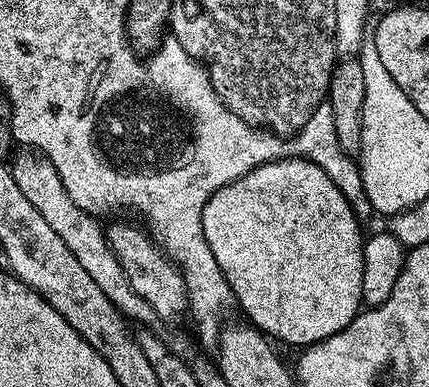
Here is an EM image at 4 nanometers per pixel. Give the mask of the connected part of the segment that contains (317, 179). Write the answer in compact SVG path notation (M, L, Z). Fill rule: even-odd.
M292 157L290 159L278 159L272 163L263 163L260 167L254 167L249 173L242 175L237 181L227 183L209 201L203 210L201 225L205 233L205 241L209 241L209 249L213 249L213 257L217 265L221 265L221 273L225 273L225 281L229 281L229 289L237 307L244 311L246 318L252 327L258 328L264 335L272 340L280 339L283 343L292 343L296 349L310 347L312 343L325 341L325 337L333 337L345 325L355 320L361 310L363 294L361 293L361 273L363 272L363 245L365 231L362 231L361 221L356 218L347 198L337 185L316 163L308 159Z

